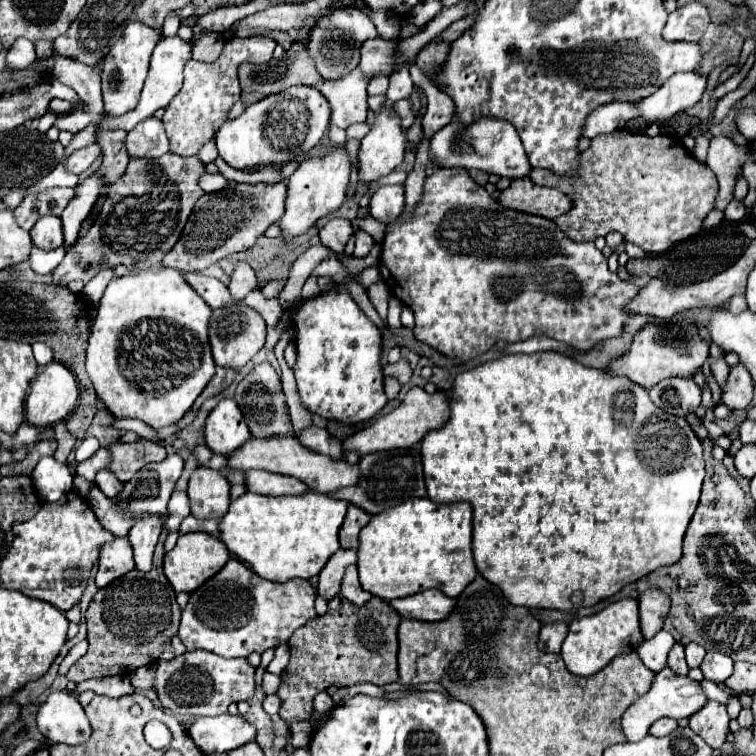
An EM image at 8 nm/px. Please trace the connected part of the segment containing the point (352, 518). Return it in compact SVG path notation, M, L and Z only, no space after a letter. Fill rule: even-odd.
M348 505L346 519L340 527L340 547L342 549L356 549L358 547L358 533L362 527L366 527L370 521L370 515L362 511L356 505Z

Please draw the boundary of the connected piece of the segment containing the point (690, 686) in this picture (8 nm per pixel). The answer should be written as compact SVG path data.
M666 667L660 673L656 673L656 679L654 679L650 691L646 695L642 695L636 703L632 703L624 711L622 731L624 731L628 741L640 741L648 735L648 729L654 721L658 721L662 717L672 717L676 721L684 719L684 717L690 717L696 711L700 711L700 707L704 707L706 701L708 701L708 697L706 697L706 693L704 693L704 689L700 687L698 681L692 681L690 677L680 677Z

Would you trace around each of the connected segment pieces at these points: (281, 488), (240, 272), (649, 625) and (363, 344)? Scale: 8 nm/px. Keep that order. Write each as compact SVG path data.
M248 471L246 479L248 491L260 495L302 495L310 491L310 487L296 477L286 477L268 471Z
M238 263L236 269L234 269L234 275L232 275L232 281L230 281L230 293L232 293L232 297L238 299L238 301L242 301L254 289L260 289L256 273L252 271L250 265Z
M648 589L640 597L640 625L644 639L652 639L664 625L670 611L670 599L660 589Z
M330 289L290 307L296 331L298 361L294 367L300 399L312 413L340 423L370 421L384 405L382 331L342 289Z

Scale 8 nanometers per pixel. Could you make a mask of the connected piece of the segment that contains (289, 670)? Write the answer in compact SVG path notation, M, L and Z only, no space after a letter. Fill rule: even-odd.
M342 595L328 601L328 611L322 617L308 621L296 629L290 647L290 661L282 671L282 685L276 695L282 701L278 715L286 725L306 721L312 715L312 699L328 687L348 687L354 683L370 681L386 685L398 681L398 625L400 615L386 601L372 597L364 607L348 603Z

